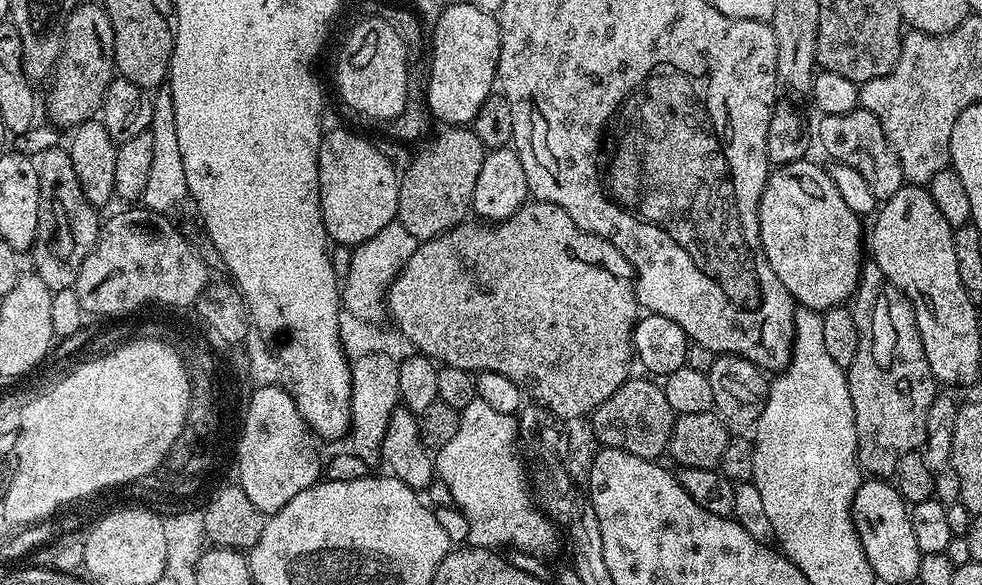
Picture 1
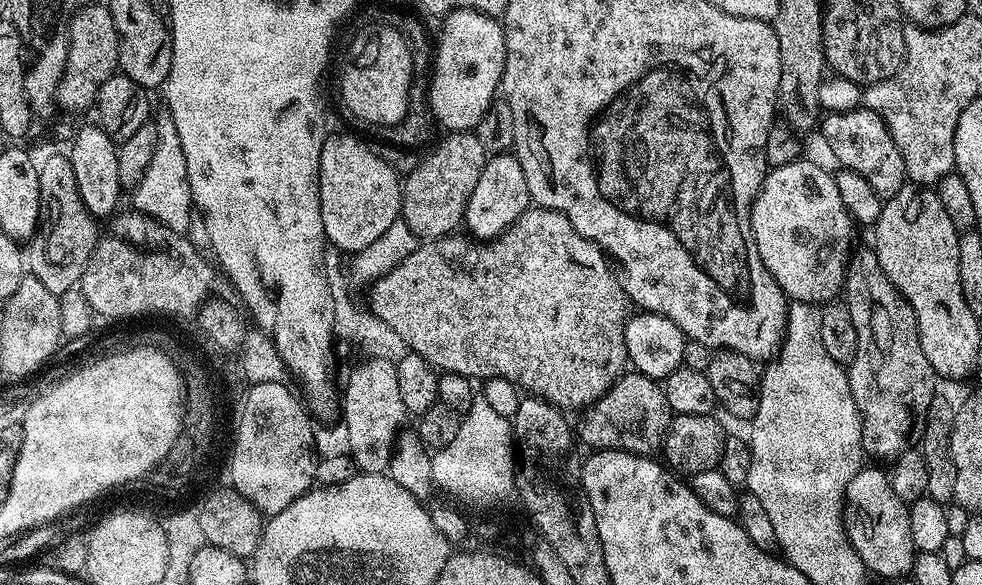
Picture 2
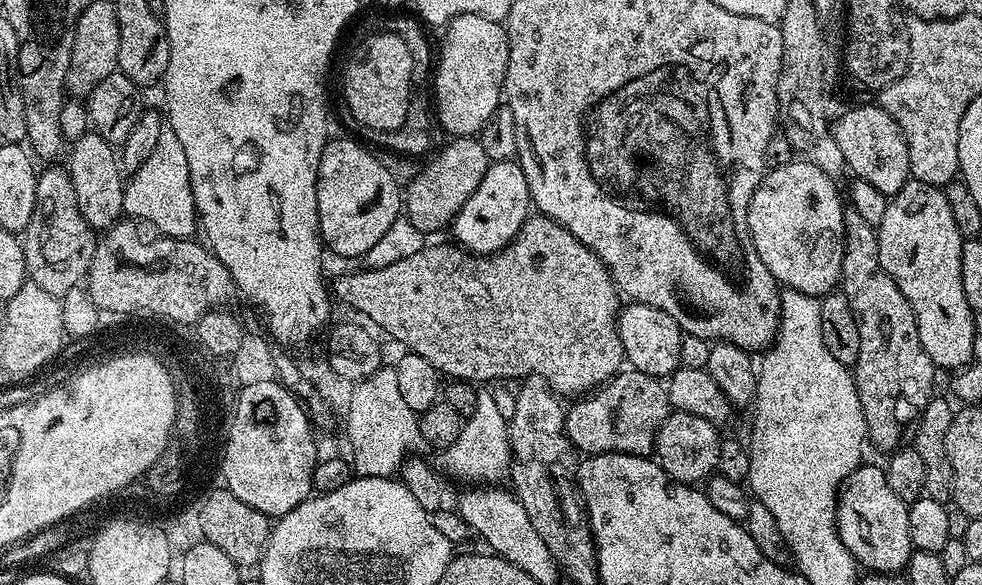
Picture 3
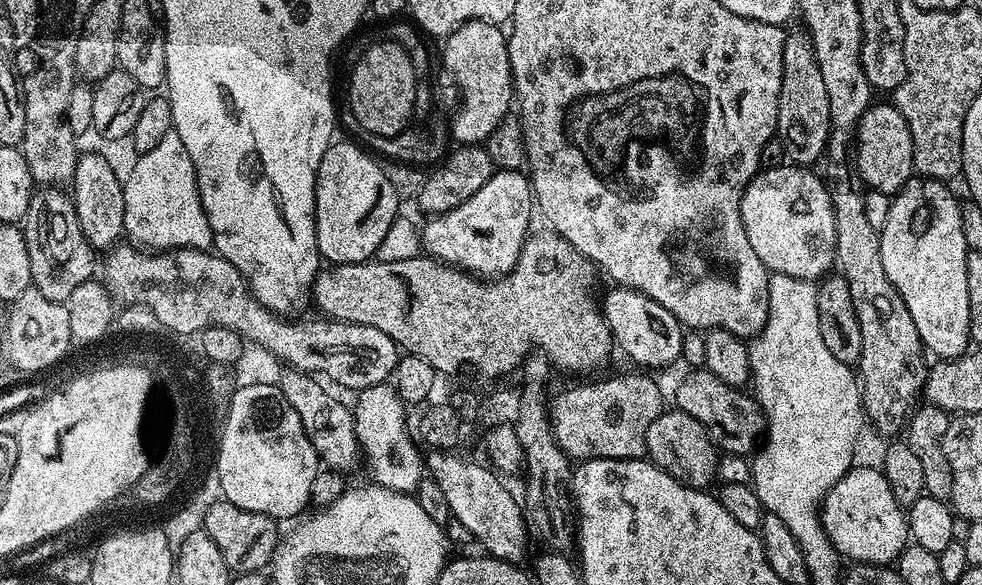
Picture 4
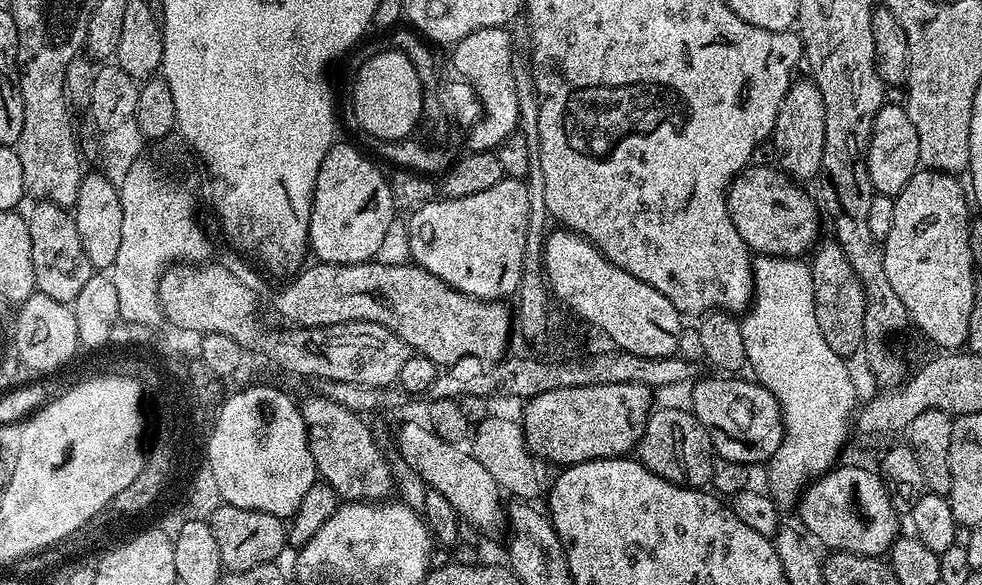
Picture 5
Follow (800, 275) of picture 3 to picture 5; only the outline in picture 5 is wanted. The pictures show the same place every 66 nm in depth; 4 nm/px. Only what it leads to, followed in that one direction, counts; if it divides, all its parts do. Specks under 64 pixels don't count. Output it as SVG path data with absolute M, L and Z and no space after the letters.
M749 166L734 176L726 193L728 213L738 234L742 234L742 242L746 242L753 253L800 258L817 243L820 216L816 213L815 202L800 189L803 188L800 184L787 175L776 176L775 171L777 169L772 166Z

